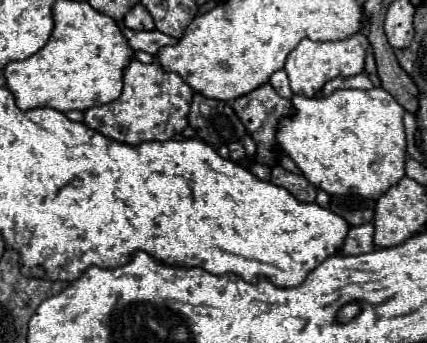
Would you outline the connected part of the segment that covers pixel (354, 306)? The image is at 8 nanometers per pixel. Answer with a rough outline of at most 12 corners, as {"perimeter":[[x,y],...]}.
{"perimeter":[[349,302],[339,308],[335,320],[349,322],[359,312],[361,306],[357,302]]}

